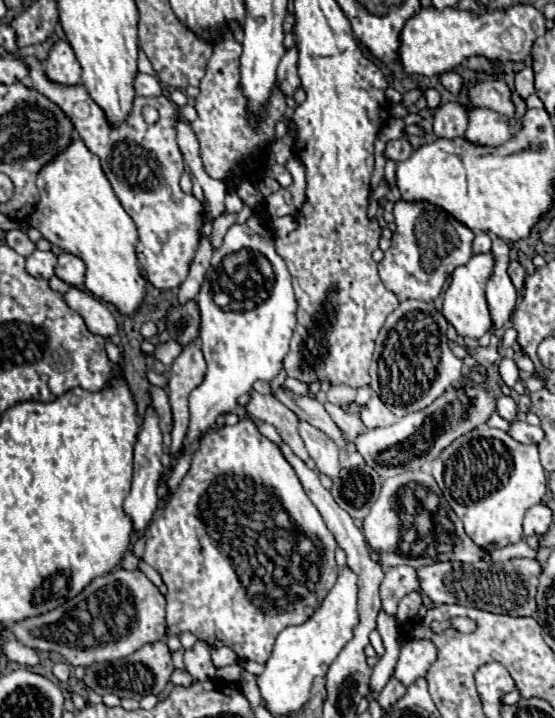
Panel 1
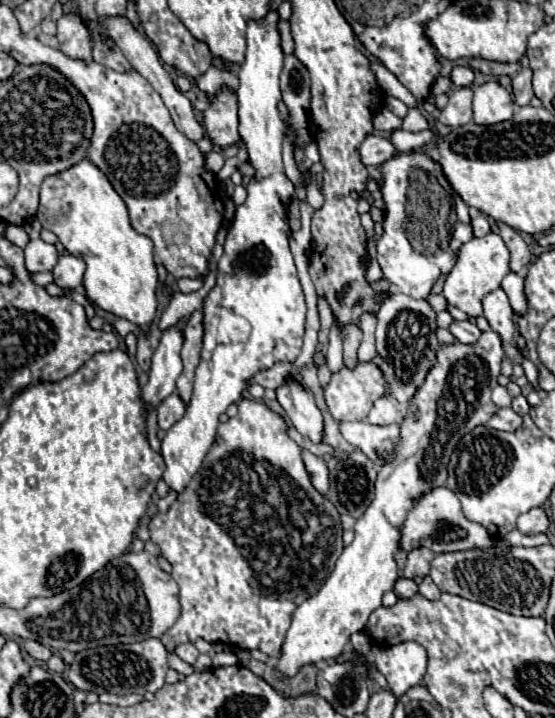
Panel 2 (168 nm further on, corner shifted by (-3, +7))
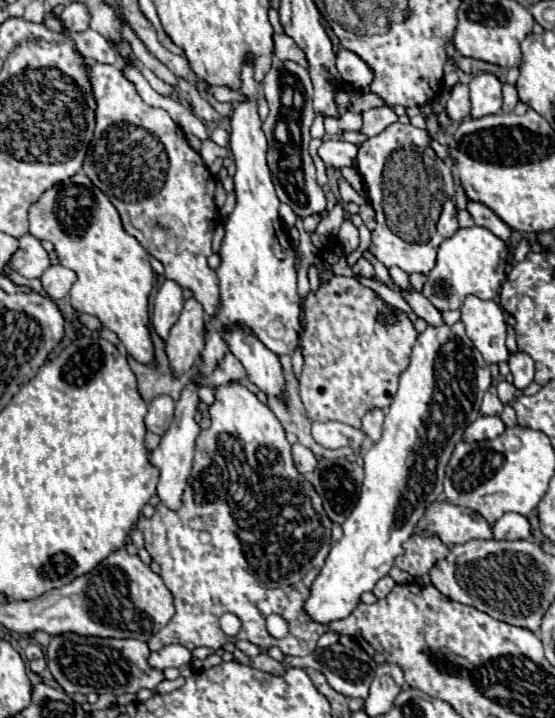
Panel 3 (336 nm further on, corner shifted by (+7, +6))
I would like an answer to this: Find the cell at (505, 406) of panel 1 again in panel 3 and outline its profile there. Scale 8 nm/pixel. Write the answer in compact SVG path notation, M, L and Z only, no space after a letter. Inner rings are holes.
M502 379L502 381L496 385L496 389L498 389L498 397L500 397L502 403L510 403L510 401L514 399L516 387L514 387L512 383L508 383L506 379Z

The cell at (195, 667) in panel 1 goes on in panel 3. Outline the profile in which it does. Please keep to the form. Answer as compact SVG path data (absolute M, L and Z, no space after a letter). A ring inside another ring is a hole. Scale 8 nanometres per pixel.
M166 645L160 651L154 651L148 655L148 663L154 669L166 669L166 667L180 667L190 663L192 655L186 647L182 645Z

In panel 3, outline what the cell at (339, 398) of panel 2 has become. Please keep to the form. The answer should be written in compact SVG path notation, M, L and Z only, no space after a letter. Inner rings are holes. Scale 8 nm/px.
M332 275L328 281L320 281L316 291L310 291L302 301L302 319L304 331L298 337L298 347L304 357L304 367L300 375L300 397L306 409L308 419L312 421L340 421L350 427L360 429L362 417L366 411L374 407L386 409L398 389L400 373L408 367L412 345L418 337L414 323L410 321L408 313L388 305L374 289L364 287L356 277ZM380 313L396 313L396 321L380 321Z

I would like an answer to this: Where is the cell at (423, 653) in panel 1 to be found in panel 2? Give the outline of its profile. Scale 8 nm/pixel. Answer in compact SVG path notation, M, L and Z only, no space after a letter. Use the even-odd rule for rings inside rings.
M400 642L396 646L374 646L370 660L374 656L374 666L388 680L388 688L400 698L408 688L422 682L426 674L426 648L418 642Z

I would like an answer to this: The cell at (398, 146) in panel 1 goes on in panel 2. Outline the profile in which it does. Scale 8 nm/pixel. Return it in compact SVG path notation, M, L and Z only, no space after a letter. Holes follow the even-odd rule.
M370 134L360 146L360 156L366 166L378 166L378 164L390 160L390 156L394 156L396 152L398 150L390 142L390 138L380 136L380 134Z

